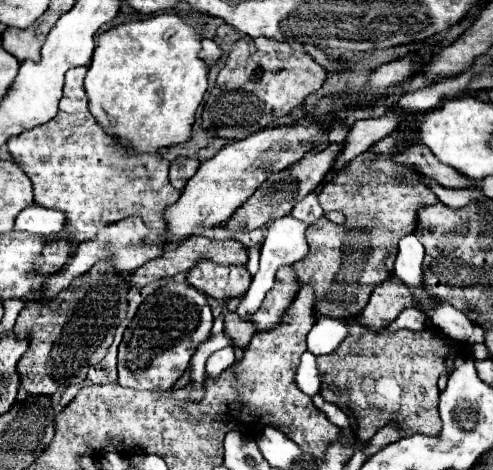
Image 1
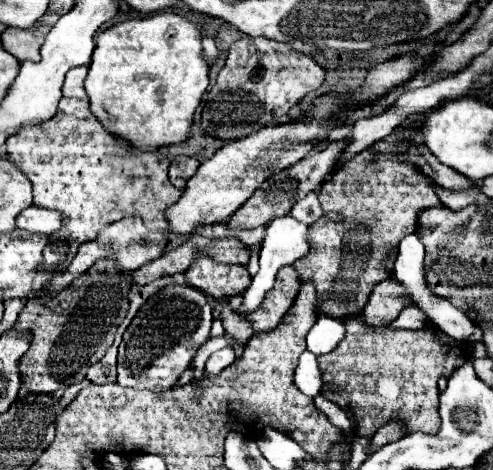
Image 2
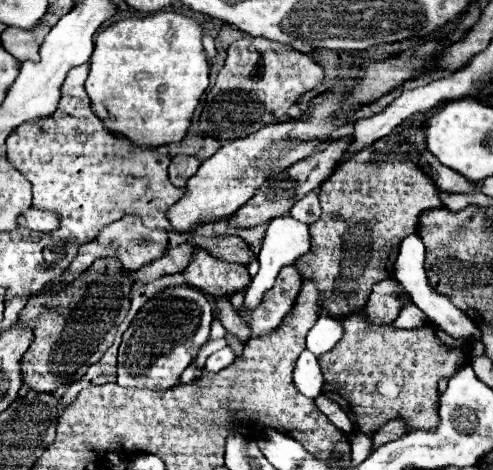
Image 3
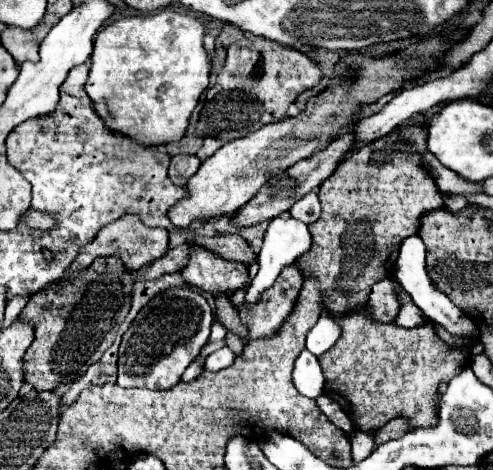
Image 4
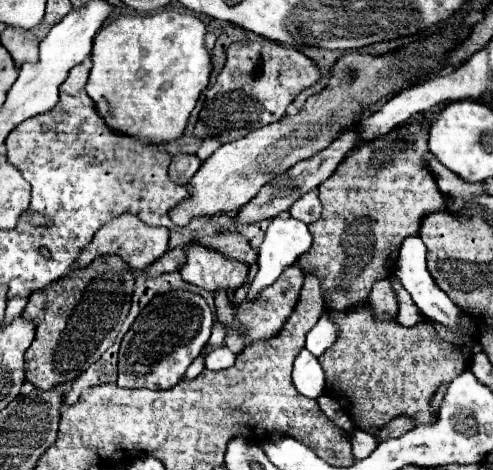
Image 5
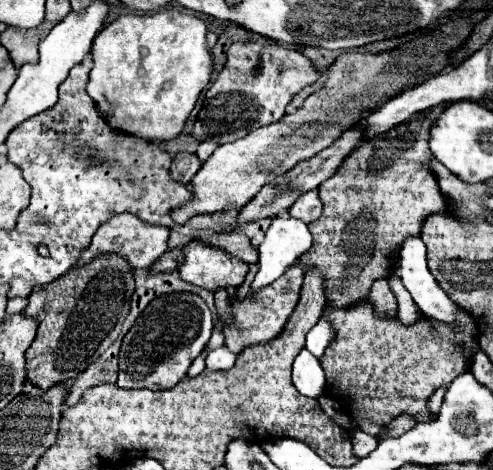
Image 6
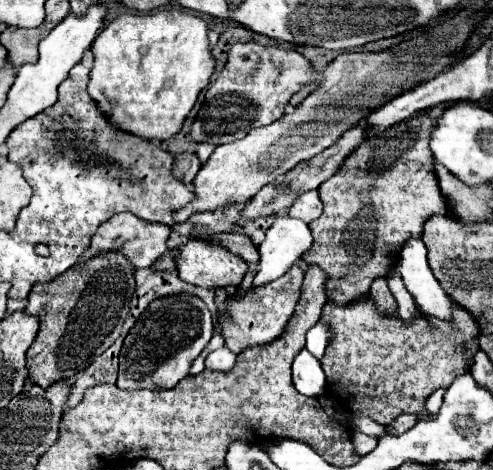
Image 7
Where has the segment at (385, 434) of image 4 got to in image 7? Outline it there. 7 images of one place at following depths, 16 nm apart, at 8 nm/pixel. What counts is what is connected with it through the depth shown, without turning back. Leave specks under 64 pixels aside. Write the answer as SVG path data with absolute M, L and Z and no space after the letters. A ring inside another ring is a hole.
M402 414L402 416L398 416L392 424L386 426L386 432L388 432L390 436L400 436L400 434L408 432L414 424L416 424L416 416L412 416L412 414Z

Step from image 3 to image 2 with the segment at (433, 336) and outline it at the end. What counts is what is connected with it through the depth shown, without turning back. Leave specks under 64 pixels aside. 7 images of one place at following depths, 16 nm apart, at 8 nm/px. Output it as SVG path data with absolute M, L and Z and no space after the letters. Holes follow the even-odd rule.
M360 316L346 318L344 324L348 338L330 354L318 356L324 382L320 394L348 414L356 436L372 438L378 428L392 420L404 426L404 434L436 434L440 430L438 378L450 376L456 360L466 358L472 346L452 340L434 326L424 330L368 328L360 322Z

